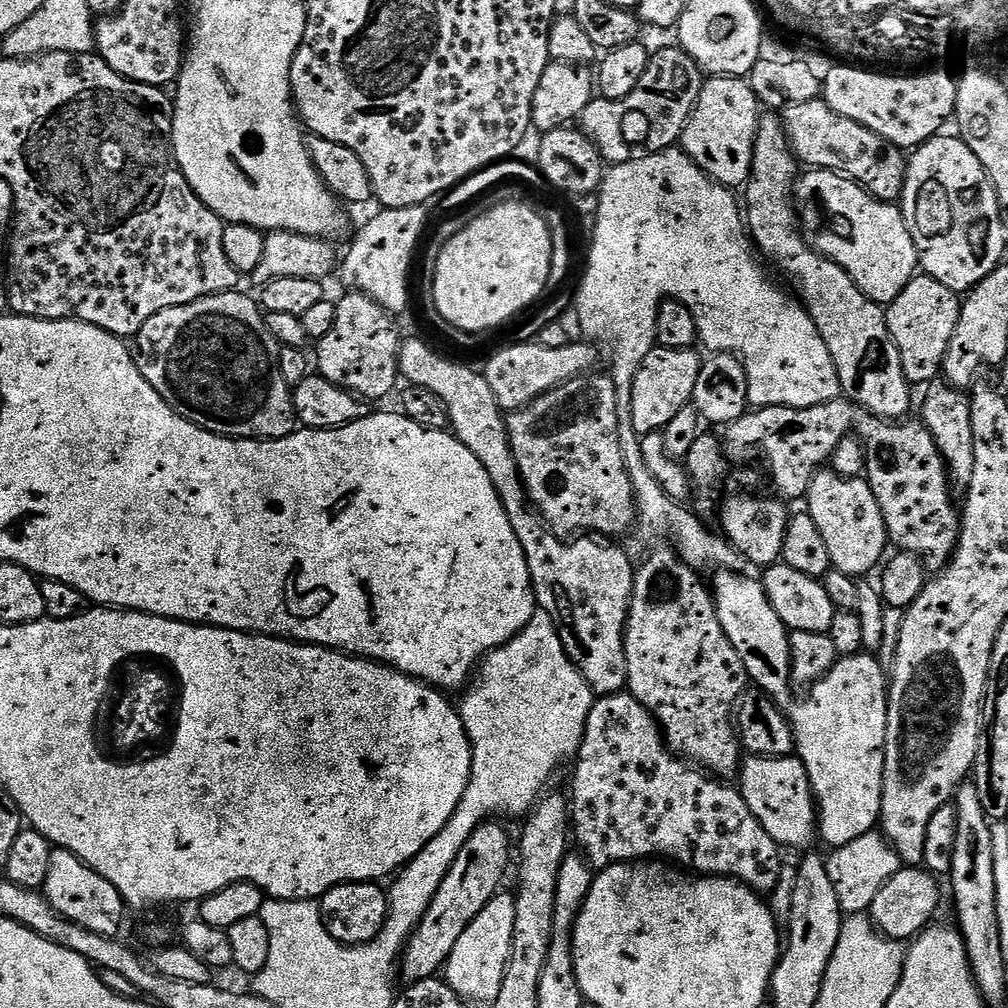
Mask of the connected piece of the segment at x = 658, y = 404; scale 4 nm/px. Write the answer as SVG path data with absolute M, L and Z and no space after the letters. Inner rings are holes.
M655 347L646 354L642 366L632 383L632 428L636 434L660 432L675 418L678 410L682 410L692 402L694 386L698 383L698 370L702 363L699 351L683 348L670 350L669 348Z

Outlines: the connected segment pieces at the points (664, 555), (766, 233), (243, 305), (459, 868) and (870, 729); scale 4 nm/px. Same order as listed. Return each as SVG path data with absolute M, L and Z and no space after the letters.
M668 548L658 549L634 572L632 601L624 627L627 691L656 719L672 753L707 770L713 777L735 777L742 763L742 745L733 720L740 697L750 688L748 671L742 666L742 658L738 658L738 650L734 650L730 638L726 638L726 630L722 630L718 622L709 585L707 588L700 581L697 569L683 555Z
M776 114L761 115L744 196L742 192L747 235L758 252L760 247L759 255L765 261L768 259L792 283L797 292L795 295L810 314L814 326L818 326L818 334L822 334L822 342L826 342L826 350L830 350L830 358L834 358L841 393L872 416L893 422L903 421L911 408L913 411L914 388L902 370L898 346L894 346L890 338L885 309L875 304L842 266L821 252L815 252L804 239L798 209L792 201L798 179L796 168L798 161L792 153L783 119Z
M237 290L214 294L190 302L186 306L174 306L170 310L162 310L158 314L154 314L154 318L150 318L150 322L146 322L146 326L142 326L142 330L134 338L134 347L131 349L132 360L138 366L142 378L146 378L146 382L150 382L150 386L154 386L154 390L158 390L161 398L179 416L194 422L194 426L219 436L231 436L234 440L277 440L278 438L286 438L290 433L297 431L298 421L296 411L292 405L292 389L288 387L286 378L282 378L282 370L278 370L278 354L282 346L274 338L274 334L270 334L265 313L259 303L253 297L251 300L250 297L243 296L242 293L243 291Z
M503 823L479 824L474 834L466 838L466 846L458 850L458 858L454 858L450 874L442 878L438 894L434 894L422 922L412 931L412 937L404 945L398 968L408 984L433 979L444 968L463 931L501 891L500 883L508 868L508 832L500 824Z
M857 654L851 657L852 692L812 692L805 700L796 700L786 708L788 721L792 723L792 733L796 739L795 755L806 766L808 781L812 794L816 797L818 809L818 836L829 844L829 849L835 850L854 842L854 838L862 838L862 834L873 831L880 822L880 807L882 806L882 782L884 781L884 743L886 742L886 718L888 717L888 690L886 687L886 672L880 669L877 657L872 654Z

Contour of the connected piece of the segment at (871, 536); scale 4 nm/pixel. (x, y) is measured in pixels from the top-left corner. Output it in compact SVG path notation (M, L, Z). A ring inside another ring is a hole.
M831 470L817 472L808 487L806 511L808 515L814 518L814 523L816 523L818 530L822 533L822 538L826 542L826 550L830 550L830 558L832 559L832 566L835 571L847 576L864 578L867 577L864 575L876 563L879 565L885 559L884 551L890 548L888 527L882 518L882 510L878 506L878 498L874 498L874 490L868 485L867 479L845 478L837 476Z

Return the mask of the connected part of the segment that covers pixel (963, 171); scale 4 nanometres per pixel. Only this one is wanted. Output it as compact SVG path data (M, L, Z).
M937 134L915 149L908 160L907 178L904 179L900 209L907 229L914 238L919 254L921 271L941 282L952 292L966 294L976 288L978 282L992 273L1005 256L1006 226L1001 222L997 192L985 174L984 167L974 152L958 136Z

